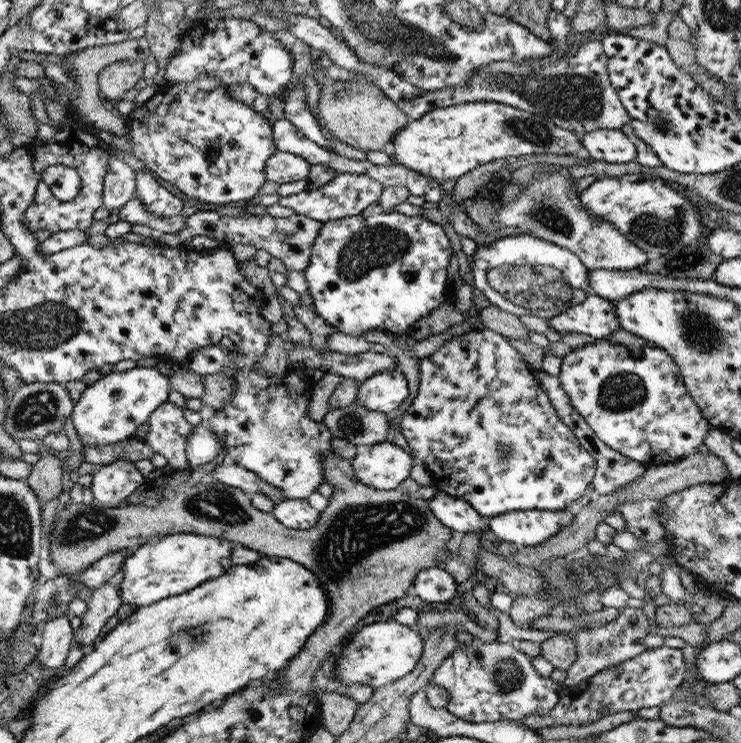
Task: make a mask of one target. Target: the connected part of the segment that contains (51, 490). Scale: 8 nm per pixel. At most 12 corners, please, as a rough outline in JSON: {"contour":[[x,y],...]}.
{"contour":[[42,452],[26,480],[45,504],[63,498],[63,465]]}

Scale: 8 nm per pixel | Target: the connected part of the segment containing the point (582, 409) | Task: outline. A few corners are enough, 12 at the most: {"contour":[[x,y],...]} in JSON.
{"contour":[[603,339],[558,377],[598,439],[648,467],[713,428],[661,348]]}

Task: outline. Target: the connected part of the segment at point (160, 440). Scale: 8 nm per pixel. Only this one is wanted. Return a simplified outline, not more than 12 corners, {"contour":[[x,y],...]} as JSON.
{"contour":[[166,401],[151,414],[140,443],[166,457],[175,470],[190,469],[185,440],[193,426]]}

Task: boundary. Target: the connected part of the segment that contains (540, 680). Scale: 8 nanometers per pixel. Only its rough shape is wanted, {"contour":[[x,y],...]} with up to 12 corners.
{"contour":[[460,643],[427,689],[467,722],[549,712],[564,686],[516,643]]}

